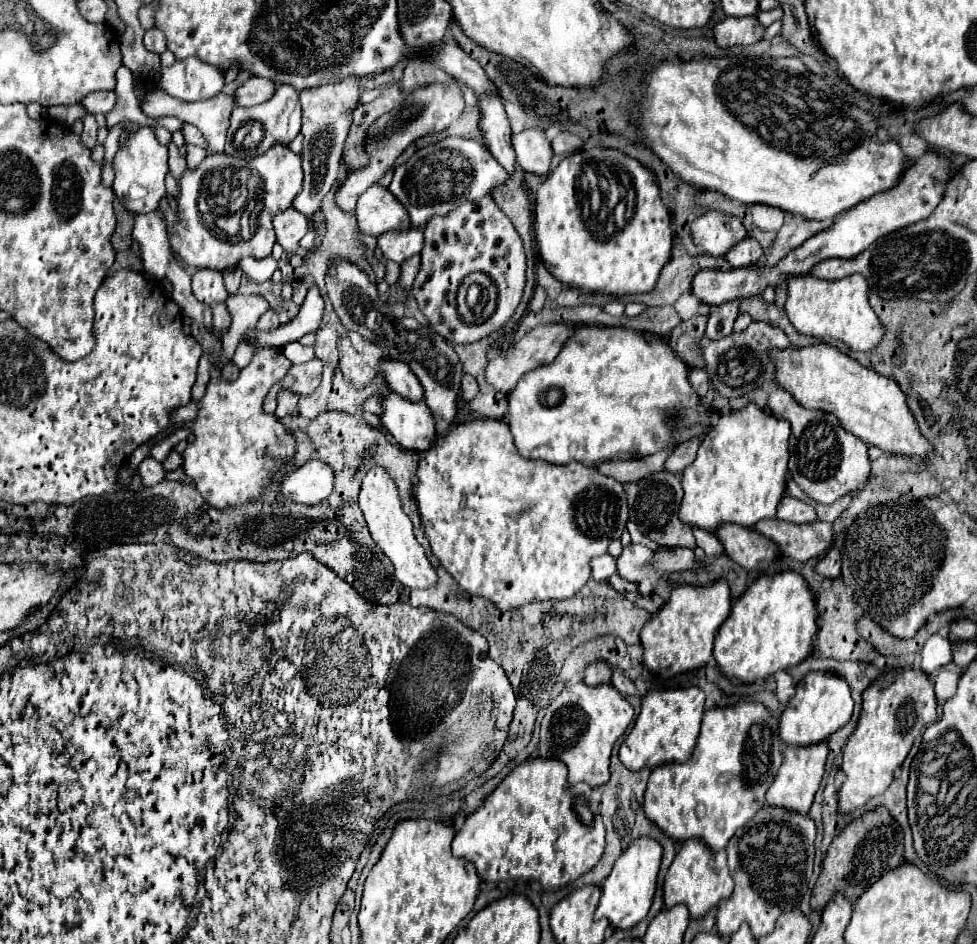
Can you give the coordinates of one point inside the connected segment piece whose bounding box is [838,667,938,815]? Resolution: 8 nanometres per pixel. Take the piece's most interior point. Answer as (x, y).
(897, 706)

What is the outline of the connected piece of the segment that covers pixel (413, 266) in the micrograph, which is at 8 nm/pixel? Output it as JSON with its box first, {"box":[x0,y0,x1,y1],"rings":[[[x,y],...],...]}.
{"box":[400,254,420,289],"rings":[[[420,254],[412,255],[408,257],[404,263],[402,263],[402,275],[400,275],[400,285],[404,289],[410,289],[410,285],[414,283],[414,277],[420,269]]]}

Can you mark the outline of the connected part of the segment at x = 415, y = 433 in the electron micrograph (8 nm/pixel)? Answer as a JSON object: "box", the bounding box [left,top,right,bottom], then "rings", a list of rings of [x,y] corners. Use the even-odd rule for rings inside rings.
{"box":[380,391,436,451],"rings":[[[394,391],[380,397],[382,425],[404,447],[426,451],[436,439],[436,419],[424,401],[410,401]]]}

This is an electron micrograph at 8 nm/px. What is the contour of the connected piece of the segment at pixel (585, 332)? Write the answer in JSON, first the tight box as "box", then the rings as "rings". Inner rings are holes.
{"box":[506,325,710,465],"rings":[[[584,325],[564,343],[550,365],[540,365],[518,381],[508,399],[506,421],[518,451],[530,459],[542,459],[552,465],[568,465],[570,461],[600,465],[602,461],[640,459],[666,447],[682,445],[706,429],[710,409],[700,405],[688,373],[688,365],[662,337],[658,339],[628,327]]]}

